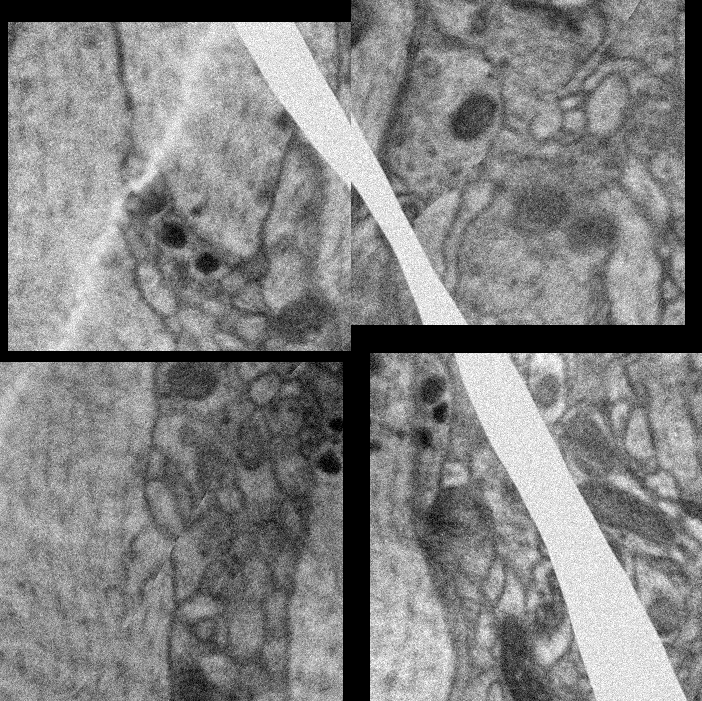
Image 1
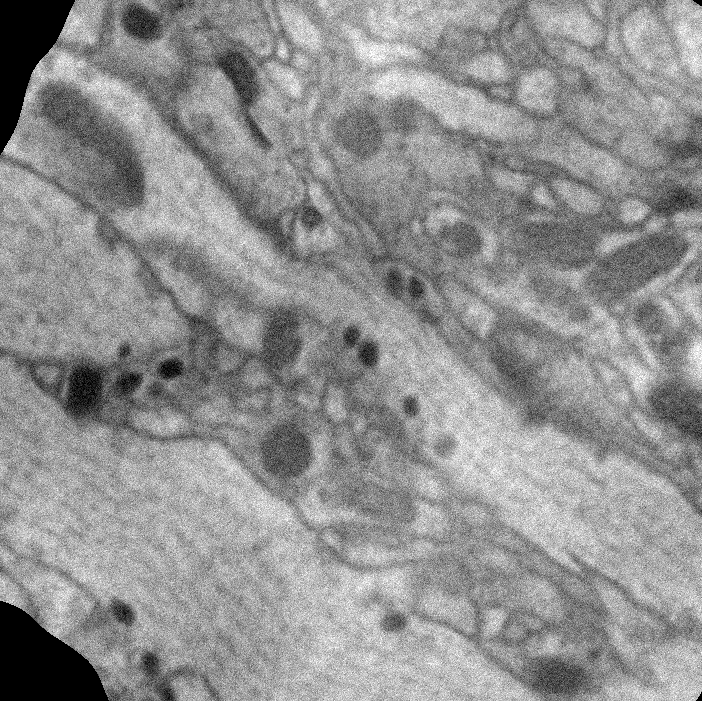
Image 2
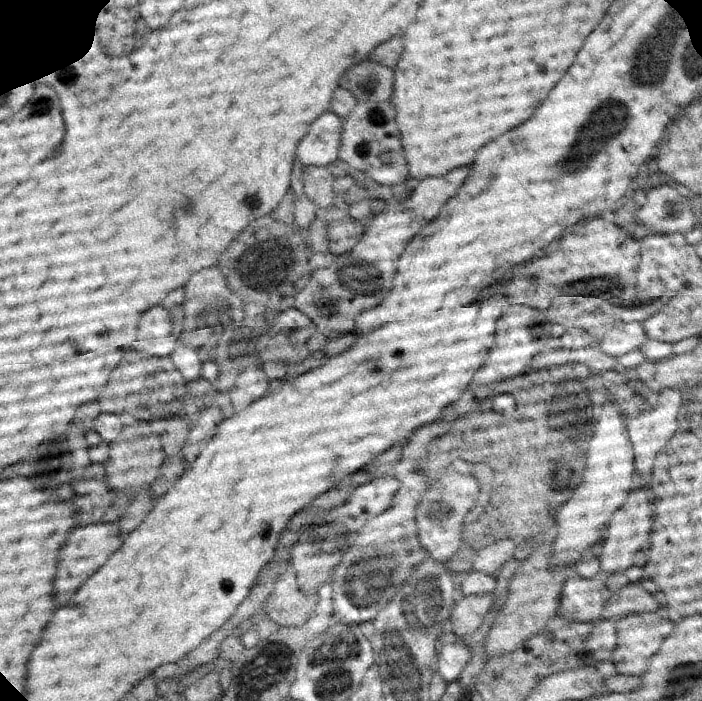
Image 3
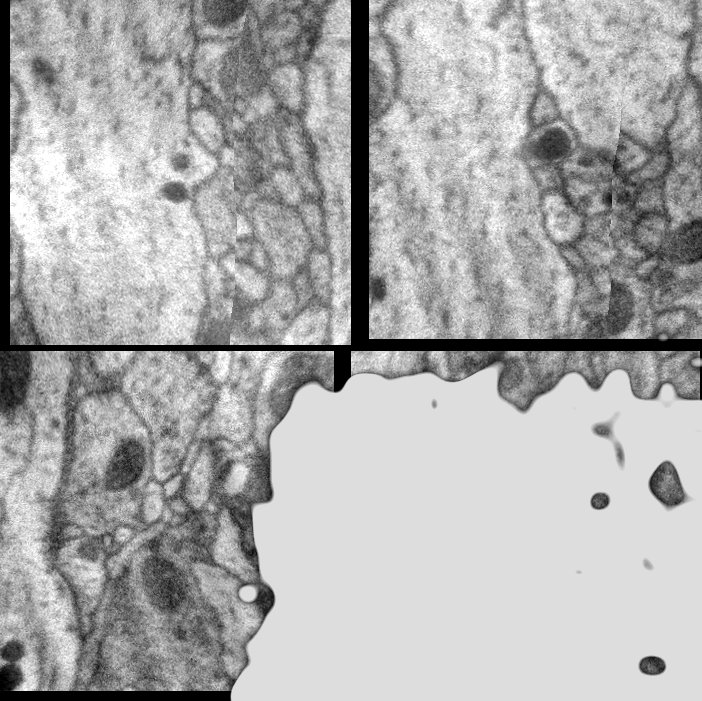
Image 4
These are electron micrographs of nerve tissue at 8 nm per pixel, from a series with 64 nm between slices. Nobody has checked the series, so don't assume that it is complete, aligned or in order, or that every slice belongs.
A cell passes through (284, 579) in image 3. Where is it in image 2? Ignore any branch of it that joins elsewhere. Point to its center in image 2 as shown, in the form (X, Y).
(612, 408)

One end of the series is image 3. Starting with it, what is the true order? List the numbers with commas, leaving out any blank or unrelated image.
3, 4, 2, 1

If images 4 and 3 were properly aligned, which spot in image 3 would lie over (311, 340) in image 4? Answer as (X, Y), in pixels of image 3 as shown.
(83, 559)

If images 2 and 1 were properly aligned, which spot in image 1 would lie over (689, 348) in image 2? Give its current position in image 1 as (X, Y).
(558, 631)

